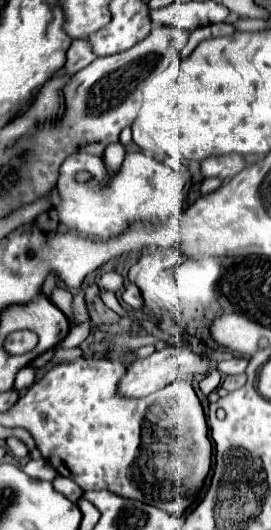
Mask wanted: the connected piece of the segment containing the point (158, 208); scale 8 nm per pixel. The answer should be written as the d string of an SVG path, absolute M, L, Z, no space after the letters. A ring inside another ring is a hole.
M74 153L62 163L60 179L56 183L56 189L60 193L60 205L56 209L60 223L82 235L110 239L124 233L136 221L154 223L154 225L164 223L170 215L180 213L184 207L186 179L150 155L128 153L120 173L114 179L110 179L106 187L98 189L96 181L100 181L104 173L106 173L104 161L88 153ZM78 171L94 173L94 181L78 183L74 179Z

